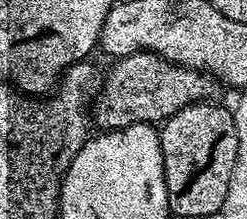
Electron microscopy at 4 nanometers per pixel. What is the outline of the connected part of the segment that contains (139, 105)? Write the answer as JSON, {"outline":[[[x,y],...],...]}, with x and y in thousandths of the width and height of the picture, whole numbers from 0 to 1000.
{"outline":[[[543,237],[478,260],[453,292],[466,297],[425,329],[360,493],[364,543],[401,594],[478,594],[543,566],[640,571],[749,484],[858,452],[879,397],[834,333],[704,292],[632,237]]]}

